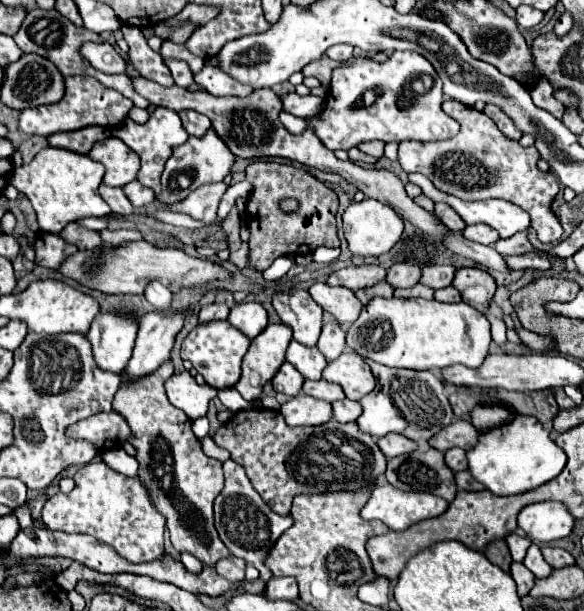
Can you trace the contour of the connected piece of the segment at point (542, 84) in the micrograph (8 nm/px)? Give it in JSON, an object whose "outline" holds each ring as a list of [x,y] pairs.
{"outline":[[[537,76],[535,86],[531,88],[531,98],[533,98],[533,102],[535,102],[539,108],[547,110],[549,114],[553,114],[553,116],[557,116],[557,118],[561,118],[563,112],[565,112],[563,104],[553,98],[553,86],[551,86],[551,82],[549,82],[545,76]]]}

